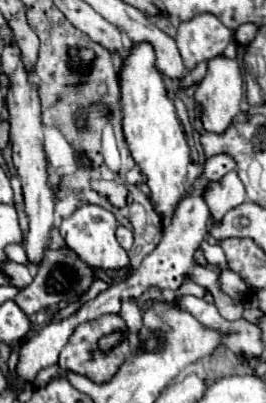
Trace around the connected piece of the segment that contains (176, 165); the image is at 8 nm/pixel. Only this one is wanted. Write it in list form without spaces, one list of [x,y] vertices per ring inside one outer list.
[[[143,43],[131,49],[129,59],[121,69],[121,107],[123,107],[123,133],[131,157],[141,167],[149,197],[155,211],[161,217],[173,217],[179,201],[187,195],[187,167],[189,167],[189,145],[181,123],[175,115],[173,101],[167,97],[163,75],[155,69],[155,53]]]

